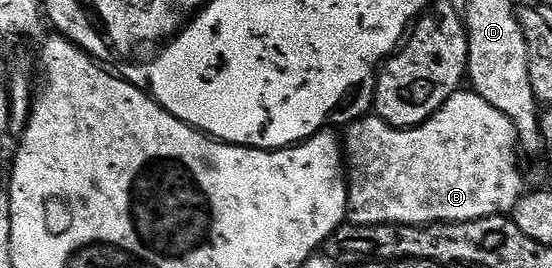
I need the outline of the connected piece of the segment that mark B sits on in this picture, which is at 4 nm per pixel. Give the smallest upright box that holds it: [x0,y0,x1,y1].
[343,88,526,226]

